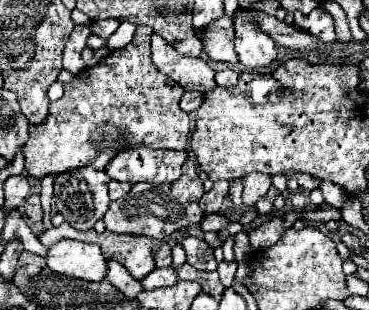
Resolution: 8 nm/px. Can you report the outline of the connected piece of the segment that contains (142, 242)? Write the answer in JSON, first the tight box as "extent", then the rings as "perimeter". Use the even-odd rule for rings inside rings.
{"extent":[38,222,156,280],"perimeter":[[[64,222],[58,228],[50,228],[42,232],[38,238],[44,246],[56,244],[58,240],[64,240],[64,238],[98,244],[108,260],[120,262],[138,280],[142,280],[156,268],[154,256],[152,256],[152,240],[144,236],[124,236],[124,234],[112,234],[112,232],[96,234],[96,230],[78,232],[78,230],[72,230],[72,226]]]}

